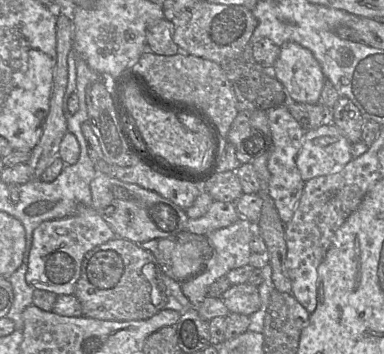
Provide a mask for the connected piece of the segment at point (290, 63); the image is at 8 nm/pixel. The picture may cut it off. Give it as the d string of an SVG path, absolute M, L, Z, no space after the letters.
M286 42L280 46L280 53L273 65L275 77L285 87L291 101L299 103L319 103L325 83L325 76L313 53L296 42Z

